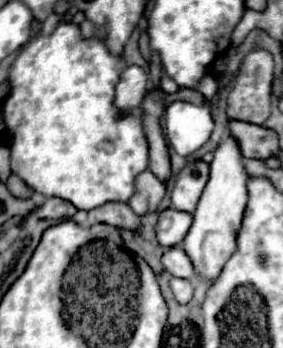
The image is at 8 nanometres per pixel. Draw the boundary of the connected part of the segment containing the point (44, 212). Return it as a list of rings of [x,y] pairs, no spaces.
[[[47,197],[43,199],[41,205],[37,205],[31,215],[39,217],[39,219],[69,219],[77,213],[77,209],[69,203],[69,201],[63,201],[59,197]]]

